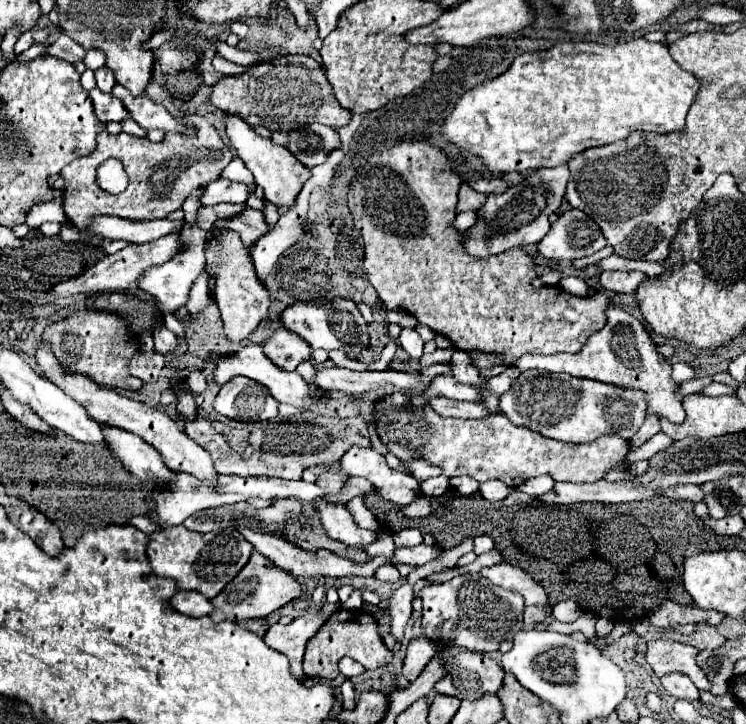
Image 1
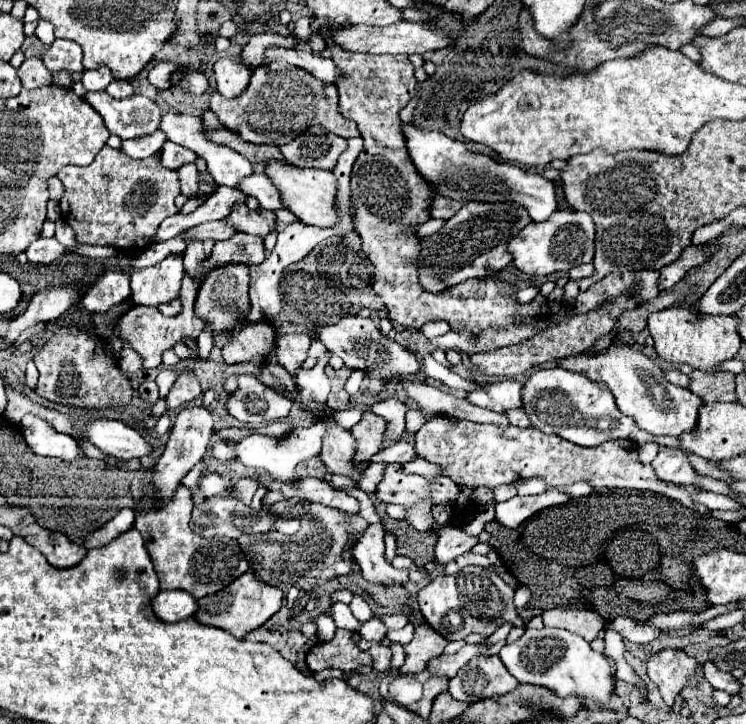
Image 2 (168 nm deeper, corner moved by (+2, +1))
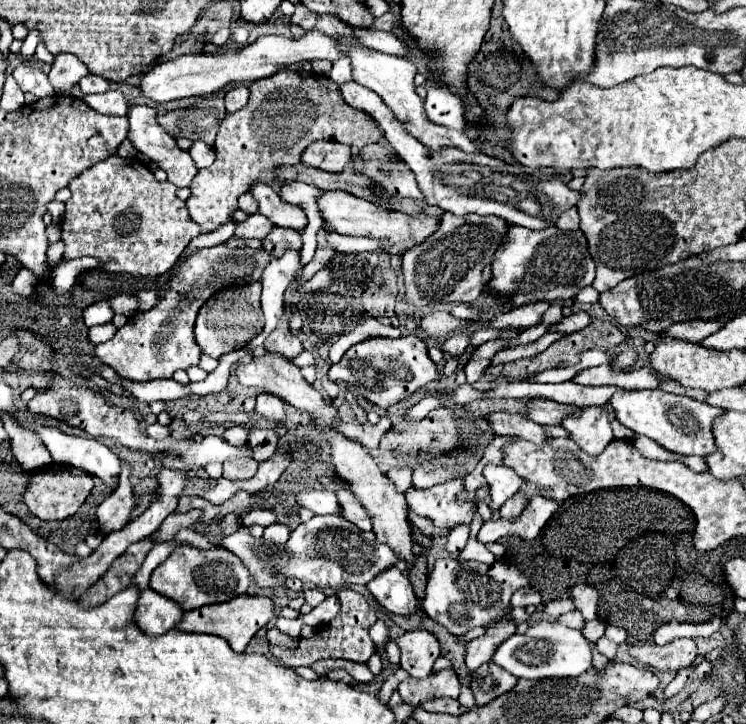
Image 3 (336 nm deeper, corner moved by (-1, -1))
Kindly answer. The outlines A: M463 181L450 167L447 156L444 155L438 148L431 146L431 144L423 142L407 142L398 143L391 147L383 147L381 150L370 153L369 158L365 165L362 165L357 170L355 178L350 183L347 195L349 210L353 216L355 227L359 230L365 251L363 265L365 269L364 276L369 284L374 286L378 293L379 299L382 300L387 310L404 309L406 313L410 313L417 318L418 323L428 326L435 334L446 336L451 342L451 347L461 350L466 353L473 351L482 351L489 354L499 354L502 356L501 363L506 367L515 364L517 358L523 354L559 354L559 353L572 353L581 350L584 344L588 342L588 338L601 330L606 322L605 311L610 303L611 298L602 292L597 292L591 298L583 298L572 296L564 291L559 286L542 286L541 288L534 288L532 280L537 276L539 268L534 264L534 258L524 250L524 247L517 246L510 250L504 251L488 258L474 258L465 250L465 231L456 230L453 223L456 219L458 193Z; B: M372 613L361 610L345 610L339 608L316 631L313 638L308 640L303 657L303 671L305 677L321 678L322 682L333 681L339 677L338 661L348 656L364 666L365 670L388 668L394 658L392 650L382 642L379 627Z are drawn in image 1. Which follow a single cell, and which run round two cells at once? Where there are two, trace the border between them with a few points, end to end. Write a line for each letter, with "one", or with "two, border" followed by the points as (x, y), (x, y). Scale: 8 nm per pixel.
A: one
B: one

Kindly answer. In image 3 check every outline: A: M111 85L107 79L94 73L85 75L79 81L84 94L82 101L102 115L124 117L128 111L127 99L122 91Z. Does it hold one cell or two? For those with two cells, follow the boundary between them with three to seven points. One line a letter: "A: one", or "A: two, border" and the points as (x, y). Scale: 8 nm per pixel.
A: two, border (112, 87), (103, 92), (84, 94)

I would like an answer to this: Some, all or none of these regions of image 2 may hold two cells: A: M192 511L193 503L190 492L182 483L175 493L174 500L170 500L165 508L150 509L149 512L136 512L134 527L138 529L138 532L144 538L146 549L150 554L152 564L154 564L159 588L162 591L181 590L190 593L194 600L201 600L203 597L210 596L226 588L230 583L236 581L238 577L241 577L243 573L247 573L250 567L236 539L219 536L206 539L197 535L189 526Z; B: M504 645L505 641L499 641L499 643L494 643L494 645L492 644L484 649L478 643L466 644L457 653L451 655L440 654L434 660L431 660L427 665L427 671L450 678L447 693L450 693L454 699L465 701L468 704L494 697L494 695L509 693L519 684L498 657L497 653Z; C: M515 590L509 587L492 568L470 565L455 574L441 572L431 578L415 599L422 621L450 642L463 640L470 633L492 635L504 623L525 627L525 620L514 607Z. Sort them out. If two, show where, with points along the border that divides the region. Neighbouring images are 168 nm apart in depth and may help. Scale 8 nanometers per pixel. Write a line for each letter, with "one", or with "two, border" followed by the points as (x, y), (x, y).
A: one
B: two, border (496, 654), (472, 657), (450, 678)
C: one

